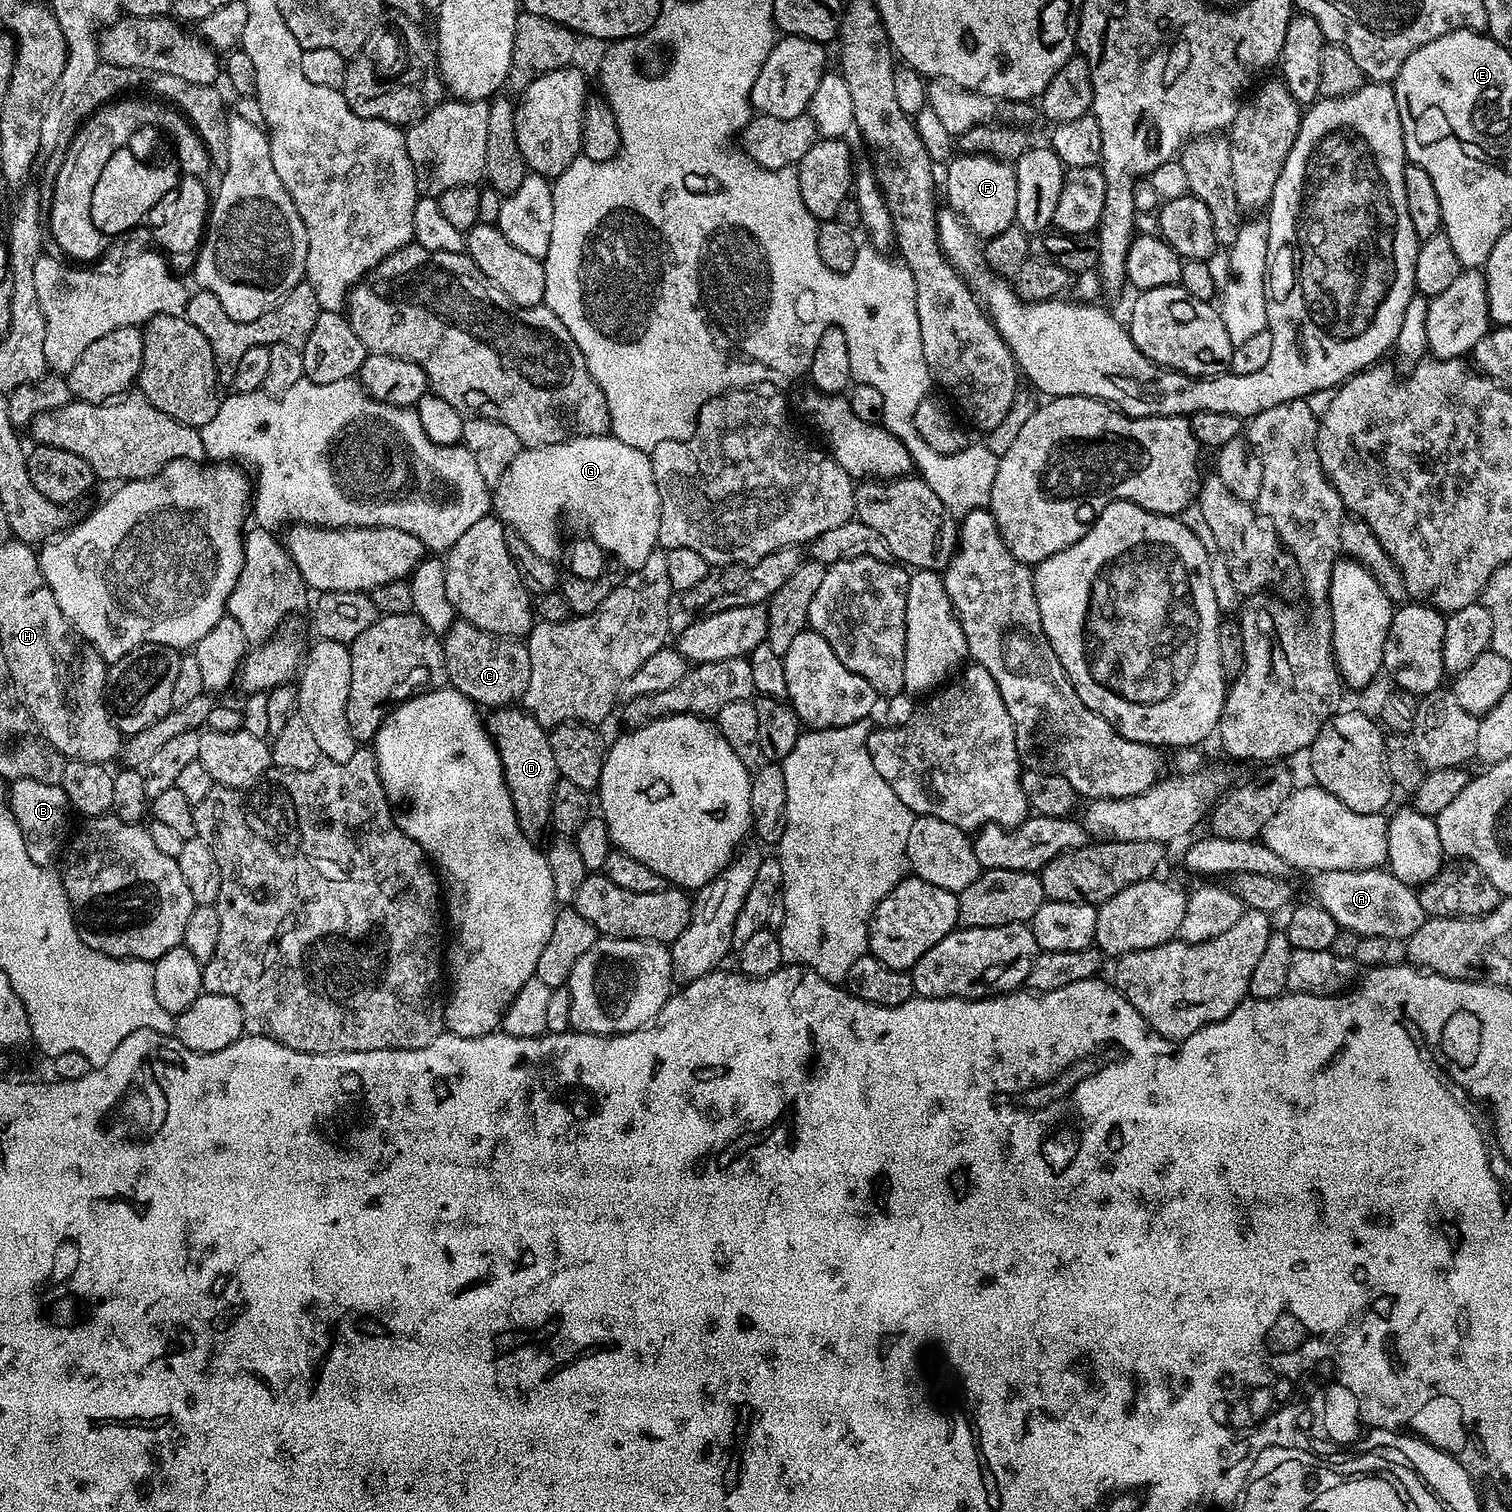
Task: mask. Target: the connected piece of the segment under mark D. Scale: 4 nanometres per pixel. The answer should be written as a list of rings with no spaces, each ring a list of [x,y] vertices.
[[[520,706],[495,709],[487,717],[486,727],[498,750],[506,786],[514,802],[514,814],[522,834],[530,841],[539,841],[539,836],[549,831],[550,802],[554,798],[554,786],[561,779],[554,762],[554,750],[550,750],[548,732],[533,718],[532,713]]]

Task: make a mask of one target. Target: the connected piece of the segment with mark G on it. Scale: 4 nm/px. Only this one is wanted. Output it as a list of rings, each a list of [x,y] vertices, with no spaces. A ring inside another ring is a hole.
[[[611,434],[602,436],[574,436],[571,440],[562,442],[561,444],[542,444],[539,446],[525,447],[519,454],[518,458],[514,458],[514,462],[510,462],[510,466],[506,466],[506,474],[502,474],[502,478],[494,486],[492,492],[492,508],[495,515],[500,517],[500,521],[506,525],[515,535],[522,538],[522,542],[526,542],[526,546],[530,546],[530,550],[534,550],[534,554],[542,554],[542,558],[555,561],[556,555],[561,555],[562,544],[560,548],[560,515],[563,512],[577,512],[582,519],[588,523],[587,531],[590,533],[592,540],[598,542],[598,546],[609,557],[612,556],[621,564],[619,567],[624,570],[635,570],[641,568],[646,562],[646,558],[650,558],[650,554],[657,551],[658,545],[658,522],[660,521],[660,495],[658,494],[658,486],[654,478],[654,470],[652,469],[651,455],[643,448],[635,448],[634,446],[626,446],[626,442],[617,440]]]

